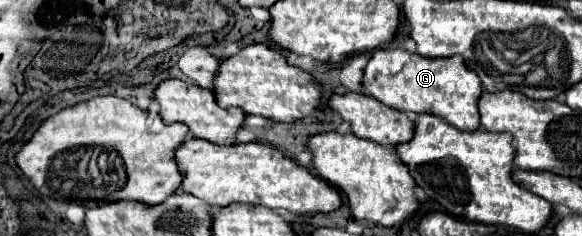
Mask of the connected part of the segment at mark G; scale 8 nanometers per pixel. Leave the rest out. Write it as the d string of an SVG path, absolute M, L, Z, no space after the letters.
M378 48L368 60L362 86L370 96L390 108L410 114L430 112L460 130L476 130L480 126L476 102L482 94L482 86L478 76L462 64L460 56L424 58L404 48Z

